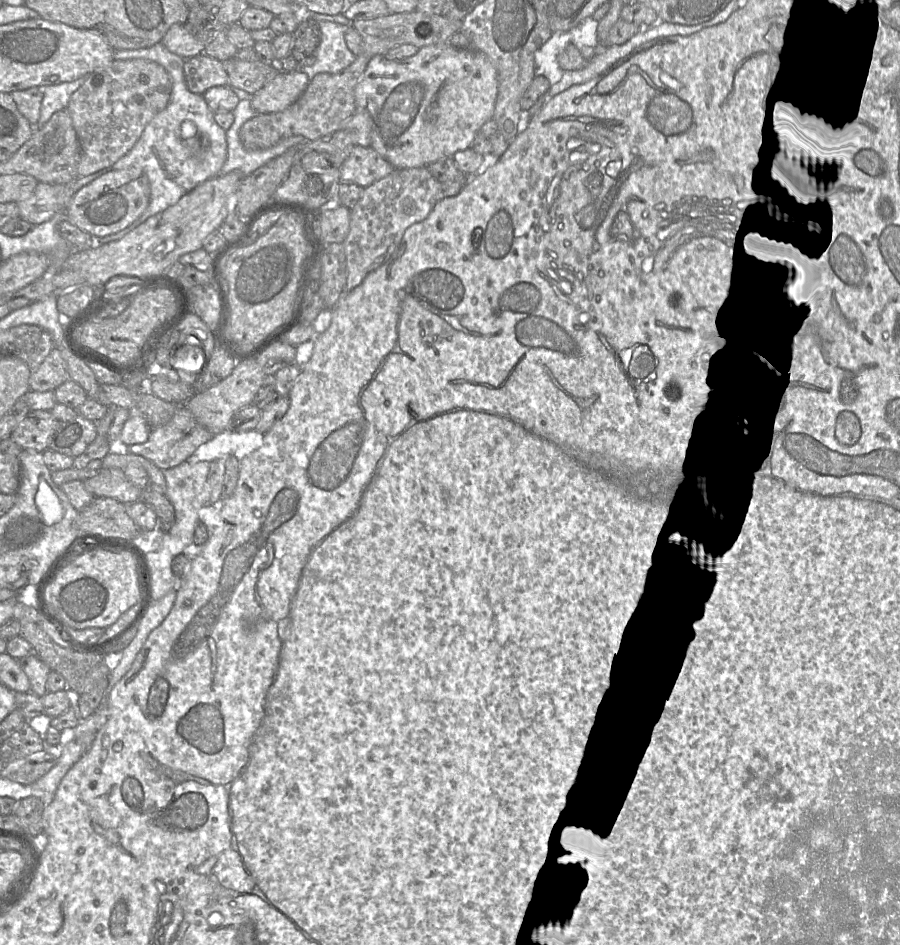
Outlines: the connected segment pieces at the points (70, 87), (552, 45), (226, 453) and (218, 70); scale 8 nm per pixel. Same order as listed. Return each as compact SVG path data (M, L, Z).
M82 76L71 82L62 82L56 85L43 87L43 100L40 109L40 117L34 128L43 126L57 111L68 106L71 95L84 83L86 76Z
M567 31L553 32L550 38L535 52L534 64L536 75L545 76L551 86L563 76L557 57L569 43Z
M226 429L199 446L186 460L189 463L201 461L212 462L235 456L239 461L257 450L263 443L264 434L256 429L245 432L234 432Z
M205 53L185 60L184 77L189 91L201 95L209 88L229 85L224 62Z

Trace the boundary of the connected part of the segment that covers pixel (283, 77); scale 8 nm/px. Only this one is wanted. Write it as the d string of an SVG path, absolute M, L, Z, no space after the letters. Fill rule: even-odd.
M281 71L251 95L251 106L258 114L284 111L304 93L309 82L308 76L301 71Z

